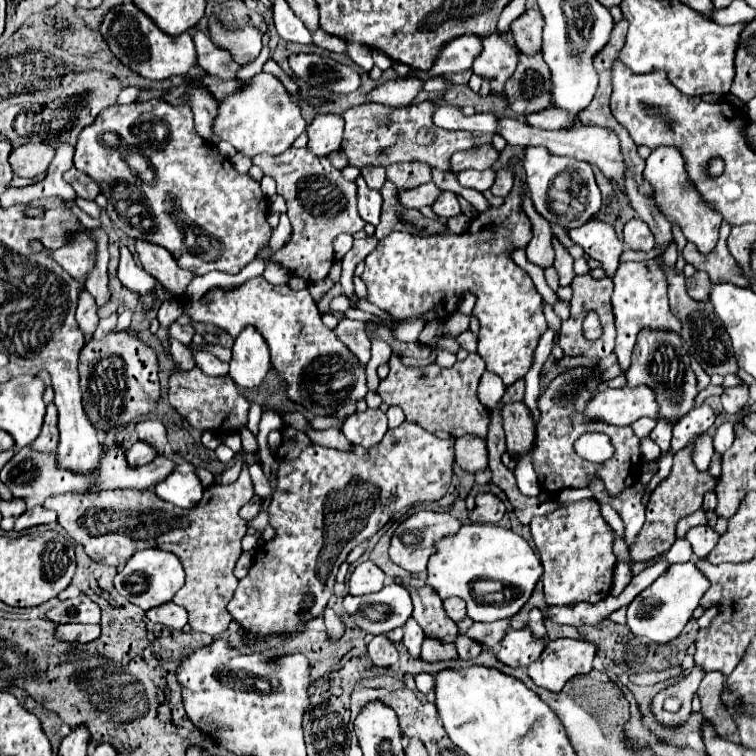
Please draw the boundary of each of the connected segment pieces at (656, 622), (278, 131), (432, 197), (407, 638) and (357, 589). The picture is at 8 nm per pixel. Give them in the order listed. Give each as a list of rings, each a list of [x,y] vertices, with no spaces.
[[[672,563],[650,587],[634,597],[628,605],[628,627],[634,635],[642,635],[654,643],[670,643],[676,639],[686,623],[692,619],[694,609],[700,605],[702,595],[708,591],[708,577],[692,563]]]
[[[258,73],[244,81],[244,87],[232,91],[218,103],[218,113],[212,123],[212,133],[228,141],[242,155],[254,157],[260,153],[280,155],[292,147],[296,137],[306,131],[306,121],[298,103],[292,99],[288,89],[272,75]]]
[[[430,181],[426,185],[414,187],[414,189],[404,189],[398,191],[398,201],[400,205],[406,205],[408,209],[422,209],[424,205],[432,205],[438,197],[440,189]]]
[[[408,617],[408,621],[404,623],[404,645],[408,647],[408,651],[418,657],[420,655],[420,645],[422,645],[422,637],[424,637],[424,631],[422,627],[416,623],[414,617]]]
[[[364,561],[354,567],[350,575],[350,595],[366,595],[384,587],[384,571],[372,561]]]

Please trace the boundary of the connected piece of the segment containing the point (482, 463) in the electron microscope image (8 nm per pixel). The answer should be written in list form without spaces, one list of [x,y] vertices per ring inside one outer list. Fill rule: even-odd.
[[[458,437],[456,439],[456,463],[468,473],[478,473],[488,467],[488,453],[484,439],[478,437]]]

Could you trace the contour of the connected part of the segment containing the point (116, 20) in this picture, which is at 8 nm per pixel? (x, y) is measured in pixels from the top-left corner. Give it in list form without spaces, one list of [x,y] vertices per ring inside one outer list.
[[[134,3],[112,7],[104,15],[98,31],[106,39],[106,43],[110,45],[110,51],[120,59],[120,63],[126,65],[128,69],[136,71],[138,75],[146,77],[146,79],[168,79],[172,75],[184,77],[184,75],[188,75],[188,71],[196,63],[194,41],[188,33],[182,33],[182,35],[176,35],[176,37],[164,33]]]

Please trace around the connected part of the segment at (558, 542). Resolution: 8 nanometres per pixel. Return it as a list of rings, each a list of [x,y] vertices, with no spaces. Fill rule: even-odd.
[[[580,499],[556,511],[534,517],[530,531],[544,567],[542,585],[548,605],[574,605],[580,601],[596,603],[610,595],[616,557],[612,553],[614,529],[600,513],[594,499]]]

